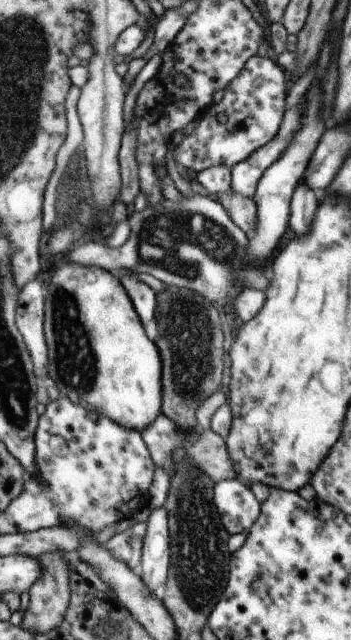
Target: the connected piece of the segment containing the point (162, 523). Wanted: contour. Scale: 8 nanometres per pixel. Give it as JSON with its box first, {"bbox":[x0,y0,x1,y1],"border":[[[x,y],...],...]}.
{"bbox":[139,506,170,593],"border":[[[161,506],[151,510],[141,551],[139,574],[144,585],[156,593],[167,582],[170,569],[168,511]]]}

